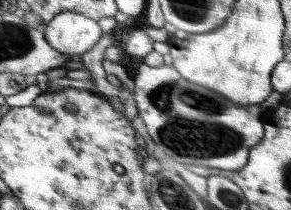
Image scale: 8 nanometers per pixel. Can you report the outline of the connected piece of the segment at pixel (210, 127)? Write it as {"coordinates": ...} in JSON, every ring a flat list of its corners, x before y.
{"coordinates":[[143,63,138,75,134,78,136,89,135,99,140,115,148,132,157,142,157,146,171,158,183,164,197,164,197,166,212,166,221,170,236,171,243,169,248,162,248,154,252,146,263,140,263,122,261,122,260,104,249,104,245,107,231,102,219,92,213,92,207,86,195,84,181,75,181,72,172,64,161,67,149,66]]}

